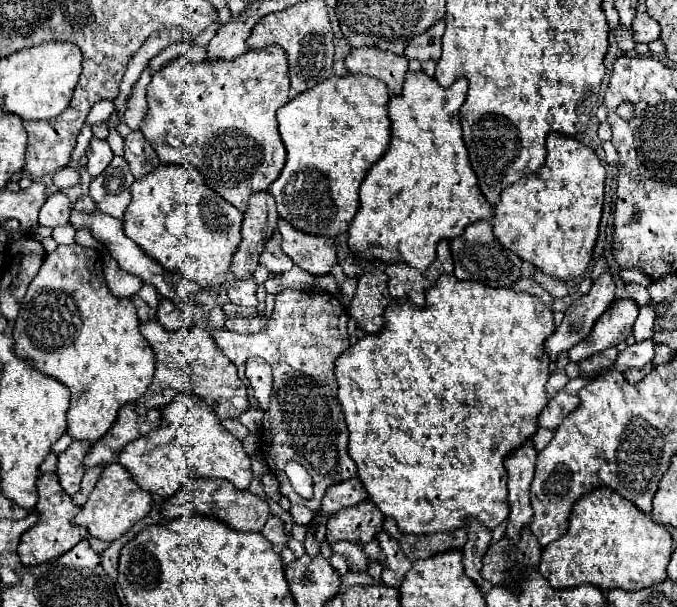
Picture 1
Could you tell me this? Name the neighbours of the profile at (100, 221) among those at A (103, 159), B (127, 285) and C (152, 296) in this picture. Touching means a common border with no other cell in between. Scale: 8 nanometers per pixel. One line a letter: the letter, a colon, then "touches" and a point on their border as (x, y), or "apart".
A: apart
B: touches (122, 268)
C: touches (155, 288)

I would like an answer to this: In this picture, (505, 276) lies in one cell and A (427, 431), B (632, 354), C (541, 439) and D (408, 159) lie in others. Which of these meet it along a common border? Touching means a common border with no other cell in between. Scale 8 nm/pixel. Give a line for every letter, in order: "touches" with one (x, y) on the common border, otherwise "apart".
A: touches (480, 283)
B: apart
C: apart
D: touches (467, 226)

